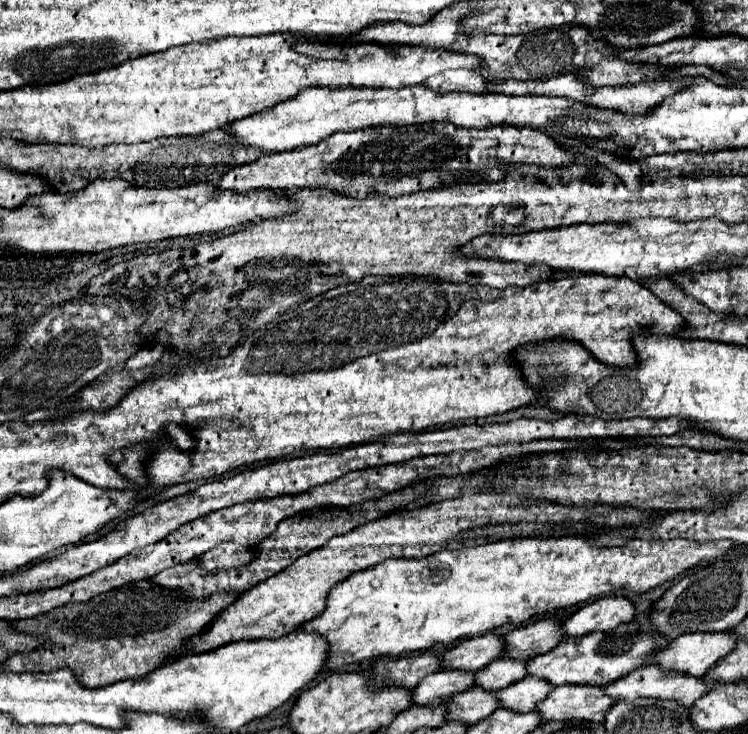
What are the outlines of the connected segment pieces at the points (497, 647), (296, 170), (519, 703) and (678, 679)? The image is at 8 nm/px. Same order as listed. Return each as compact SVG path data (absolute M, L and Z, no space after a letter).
M496 634L468 638L442 656L440 668L476 672L488 666L492 660L496 660L502 652L504 652L504 640Z
M434 122L434 124L412 124L408 126L372 126L362 128L354 132L336 132L318 144L310 144L306 148L296 148L288 152L276 152L262 156L260 160L244 166L234 166L220 182L220 190L236 190L246 192L250 188L280 188L280 190L292 190L292 188L332 188L348 196L356 198L368 198L372 192L378 196L402 196L408 192L428 190L436 188L442 182L452 180L456 172L470 172L480 174L484 180L500 180L506 168L498 166L498 162L504 164L536 164L544 168L554 166L568 166L572 162L586 166L588 170L596 168L598 162L590 160L580 154L566 152L560 144L556 144L548 134L544 132L532 132L528 128L512 128L512 126L496 126L496 128L460 128L450 122Z
M526 676L524 680L518 680L516 684L502 688L500 692L496 692L496 696L500 696L500 706L522 714L522 712L536 710L536 704L540 700L544 700L544 696L548 696L548 692L552 688L554 688L552 684L548 684L540 678Z
M646 664L644 668L636 668L636 672L622 676L620 680L616 680L616 684L604 686L604 694L612 696L614 700L658 698L658 700L676 700L682 706L692 706L710 688L712 688L712 684L708 684L706 678L702 680L702 678L694 678L694 676L686 676L686 674L672 674L672 672L664 672L662 668L658 668L654 664Z

